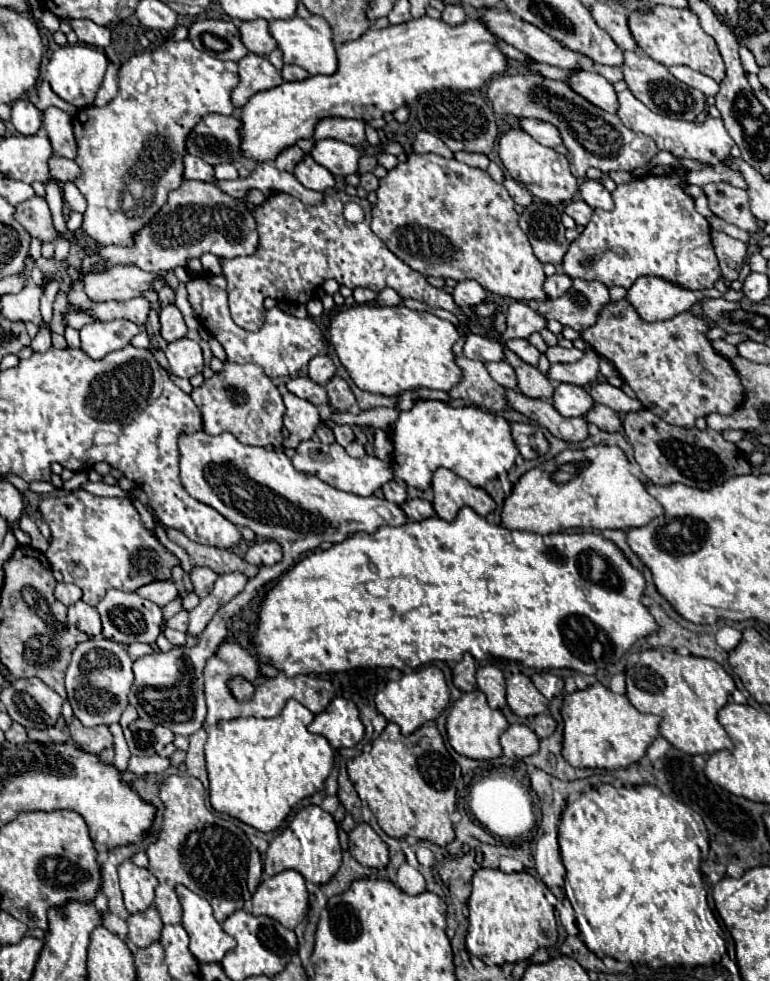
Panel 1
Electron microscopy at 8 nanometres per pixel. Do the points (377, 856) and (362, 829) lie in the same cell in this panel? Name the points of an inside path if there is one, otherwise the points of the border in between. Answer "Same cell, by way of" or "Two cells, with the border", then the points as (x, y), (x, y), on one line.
Same cell, by way of (363, 844)

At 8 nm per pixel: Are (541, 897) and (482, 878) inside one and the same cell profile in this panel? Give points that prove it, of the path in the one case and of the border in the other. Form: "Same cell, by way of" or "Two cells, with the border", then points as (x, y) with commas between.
Same cell, by way of (512, 891)

